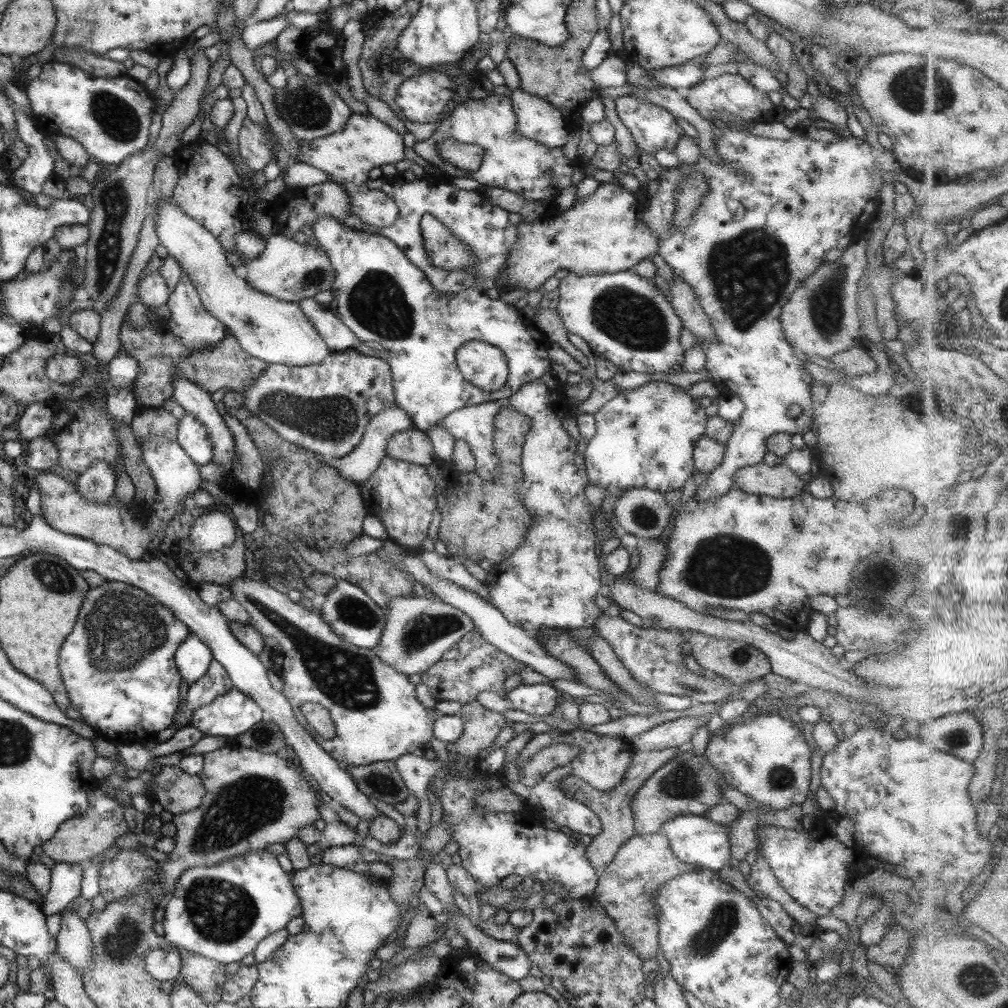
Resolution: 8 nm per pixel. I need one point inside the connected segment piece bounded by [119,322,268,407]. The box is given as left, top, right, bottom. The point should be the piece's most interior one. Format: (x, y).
(160, 355)

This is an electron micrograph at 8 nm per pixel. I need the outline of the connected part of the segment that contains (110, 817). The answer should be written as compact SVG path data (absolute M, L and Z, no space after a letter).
M101 788L86 792L87 810L83 814L64 820L54 835L46 840L39 852L44 852L47 858L54 862L67 862L67 864L82 864L90 860L92 856L101 854L107 850L121 834L128 831L125 821L123 820L124 808L112 800L103 798L105 793Z

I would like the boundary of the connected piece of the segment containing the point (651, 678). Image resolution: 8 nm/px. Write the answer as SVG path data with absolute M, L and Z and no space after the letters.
M614 611L601 613L594 620L594 630L607 644L611 645L616 658L621 665L629 672L631 678L636 683L641 683L659 694L673 694L675 696L686 696L692 702L707 704L707 702L717 702L724 698L745 700L748 703L759 697L763 692L767 692L768 686L765 681L751 681L747 686L726 685L719 677L716 680L696 676L685 667L682 659L682 646L687 642L687 638L682 632L661 629L645 629L637 627L623 621Z

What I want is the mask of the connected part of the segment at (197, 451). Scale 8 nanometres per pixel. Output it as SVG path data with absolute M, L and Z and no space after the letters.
M185 413L178 420L176 443L185 454L198 466L212 460L212 444L207 429L192 414Z

